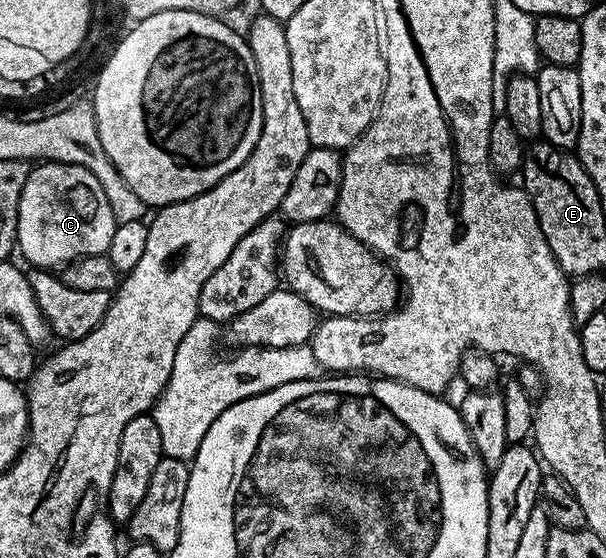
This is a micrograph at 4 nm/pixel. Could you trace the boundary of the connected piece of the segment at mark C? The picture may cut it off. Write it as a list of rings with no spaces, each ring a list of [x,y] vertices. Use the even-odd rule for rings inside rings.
[[[41,162],[30,171],[17,203],[17,248],[33,263],[34,269],[41,270],[50,266],[57,270],[74,260],[99,255],[103,250],[108,250],[111,246],[111,234],[115,234],[117,225],[111,202],[107,202],[107,194],[103,194],[103,186],[99,186],[99,178],[95,178],[91,170],[78,164]]]

